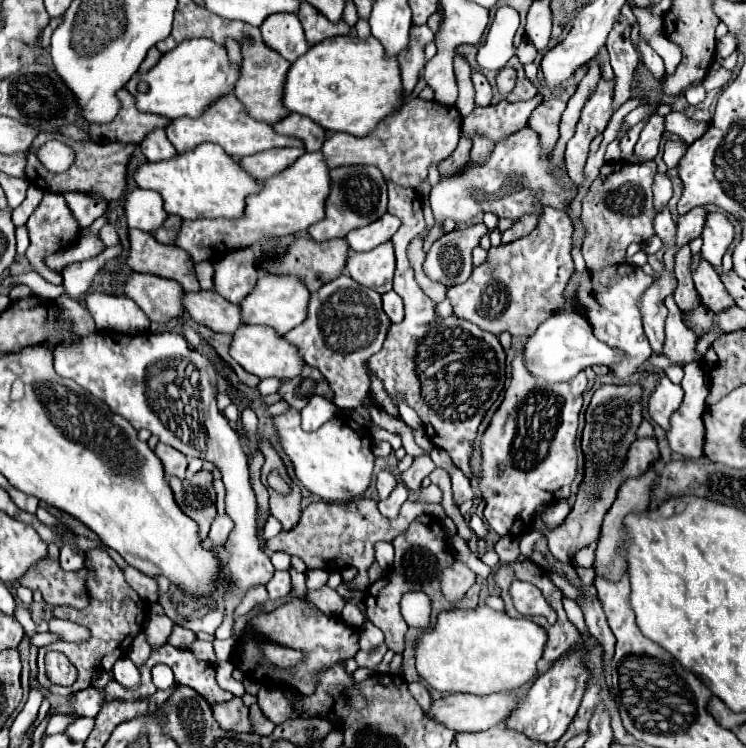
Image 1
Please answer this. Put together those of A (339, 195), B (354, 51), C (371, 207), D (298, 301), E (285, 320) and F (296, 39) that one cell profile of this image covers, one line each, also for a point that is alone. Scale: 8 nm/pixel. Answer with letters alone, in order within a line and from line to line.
A C
B
D E
F

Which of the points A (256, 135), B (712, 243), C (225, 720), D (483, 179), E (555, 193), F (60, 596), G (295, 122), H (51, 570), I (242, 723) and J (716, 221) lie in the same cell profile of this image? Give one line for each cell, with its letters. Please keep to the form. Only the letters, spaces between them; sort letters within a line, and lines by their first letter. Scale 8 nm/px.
A
B J
C I
D E
F H
G

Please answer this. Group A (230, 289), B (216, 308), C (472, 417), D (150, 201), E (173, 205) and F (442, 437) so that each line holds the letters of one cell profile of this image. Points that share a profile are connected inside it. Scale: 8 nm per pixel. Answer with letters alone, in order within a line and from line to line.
A
B
C F
D
E

